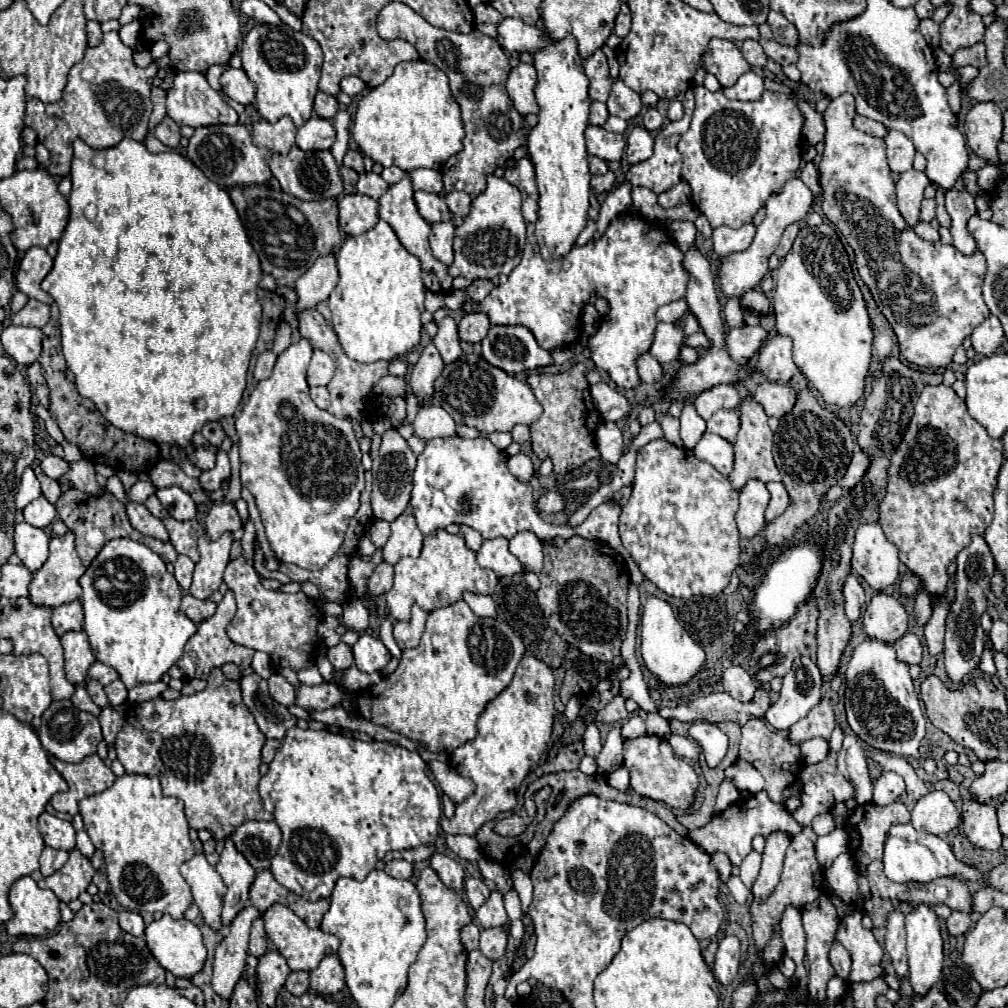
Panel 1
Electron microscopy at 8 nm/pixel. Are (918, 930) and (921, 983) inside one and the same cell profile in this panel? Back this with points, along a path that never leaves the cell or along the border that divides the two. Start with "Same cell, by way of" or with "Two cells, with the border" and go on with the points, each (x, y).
Same cell, by way of (917, 949)

